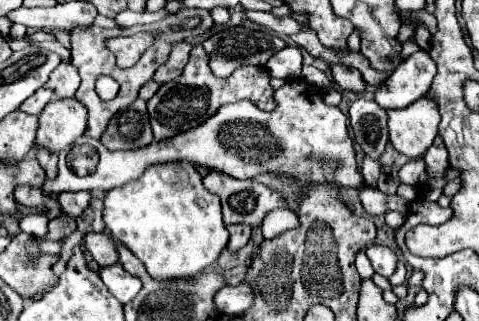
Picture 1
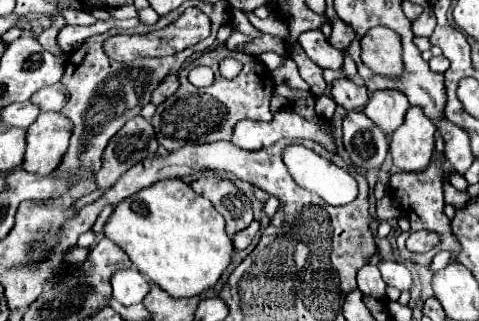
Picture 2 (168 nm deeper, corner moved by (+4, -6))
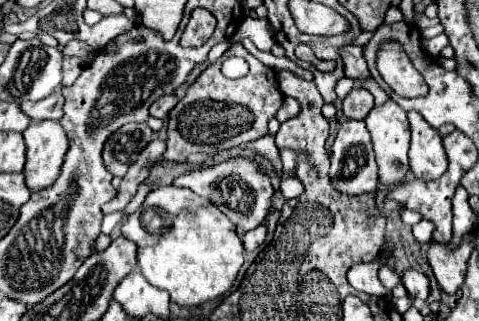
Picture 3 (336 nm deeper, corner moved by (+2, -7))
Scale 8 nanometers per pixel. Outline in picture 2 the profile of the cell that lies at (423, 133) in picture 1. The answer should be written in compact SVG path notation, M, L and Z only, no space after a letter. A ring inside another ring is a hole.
M410 108L404 124L396 130L396 134L392 134L390 154L394 158L394 166L404 172L424 170L434 154L434 134L434 122L430 122L420 108Z

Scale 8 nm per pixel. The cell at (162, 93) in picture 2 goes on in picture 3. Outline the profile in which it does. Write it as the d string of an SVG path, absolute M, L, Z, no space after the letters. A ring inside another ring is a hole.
M162 95L156 103L152 103L150 107L150 115L152 117L158 117L158 119L166 119L168 117L168 111L178 103L178 97L176 95Z

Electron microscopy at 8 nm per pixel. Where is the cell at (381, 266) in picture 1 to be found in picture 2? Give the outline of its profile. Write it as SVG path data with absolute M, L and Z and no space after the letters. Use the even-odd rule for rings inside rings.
M382 260L382 262L378 262L378 268L380 268L380 274L388 286L394 286L398 290L410 290L412 274L402 262Z

